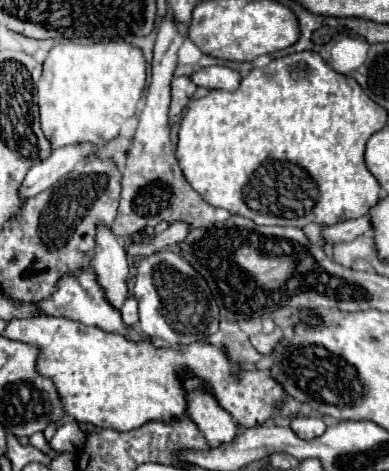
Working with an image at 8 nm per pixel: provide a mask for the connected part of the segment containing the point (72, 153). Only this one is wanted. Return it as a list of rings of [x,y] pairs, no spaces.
[[[78,144],[78,146],[68,146],[68,148],[58,148],[58,150],[52,150],[52,154],[34,164],[22,184],[20,184],[20,198],[26,200],[26,198],[32,198],[44,190],[48,190],[56,180],[60,180],[60,176],[68,174],[80,160],[88,158],[92,154],[92,146],[90,144]]]

